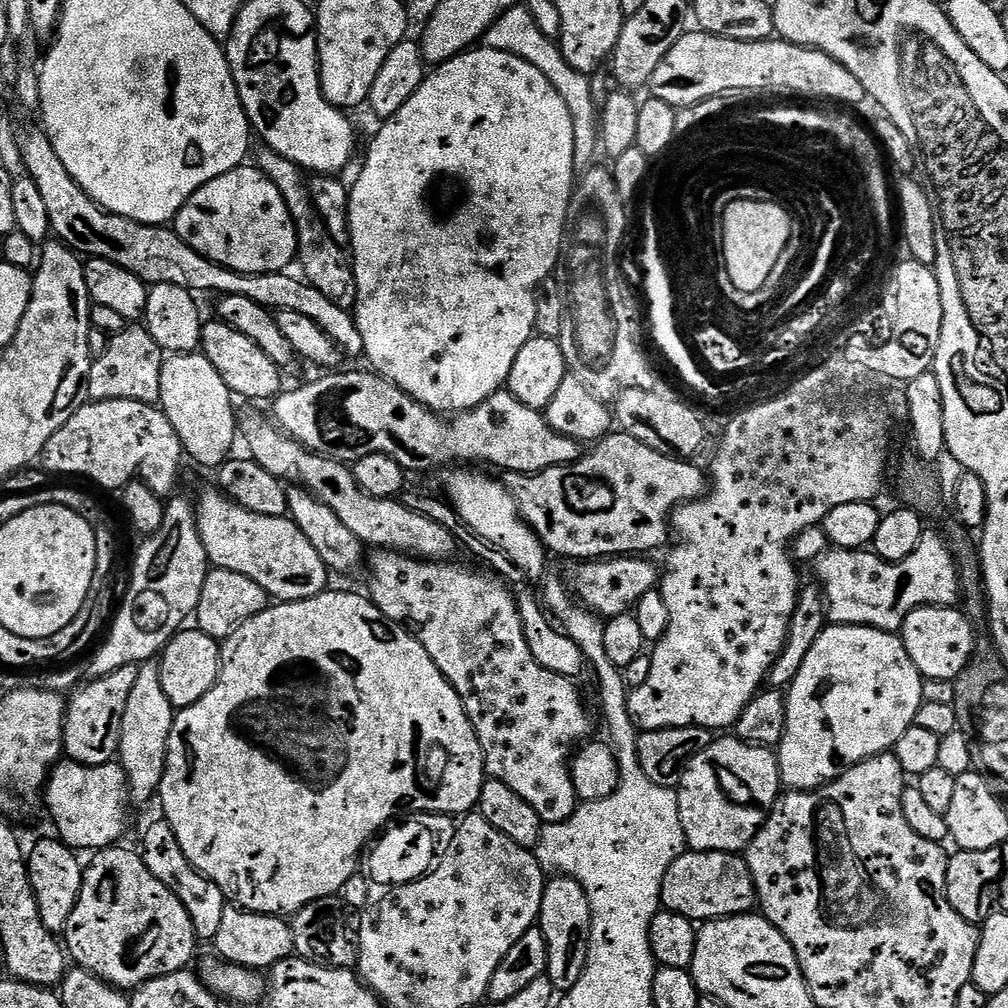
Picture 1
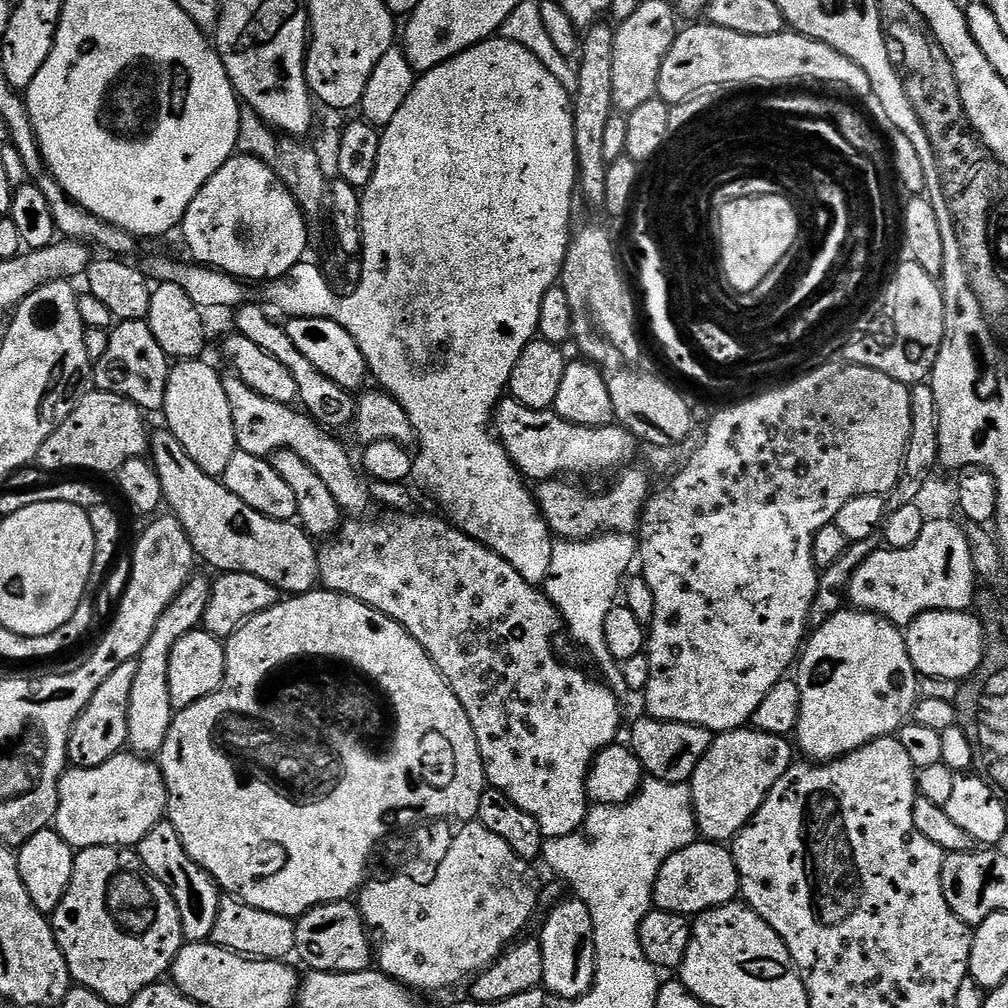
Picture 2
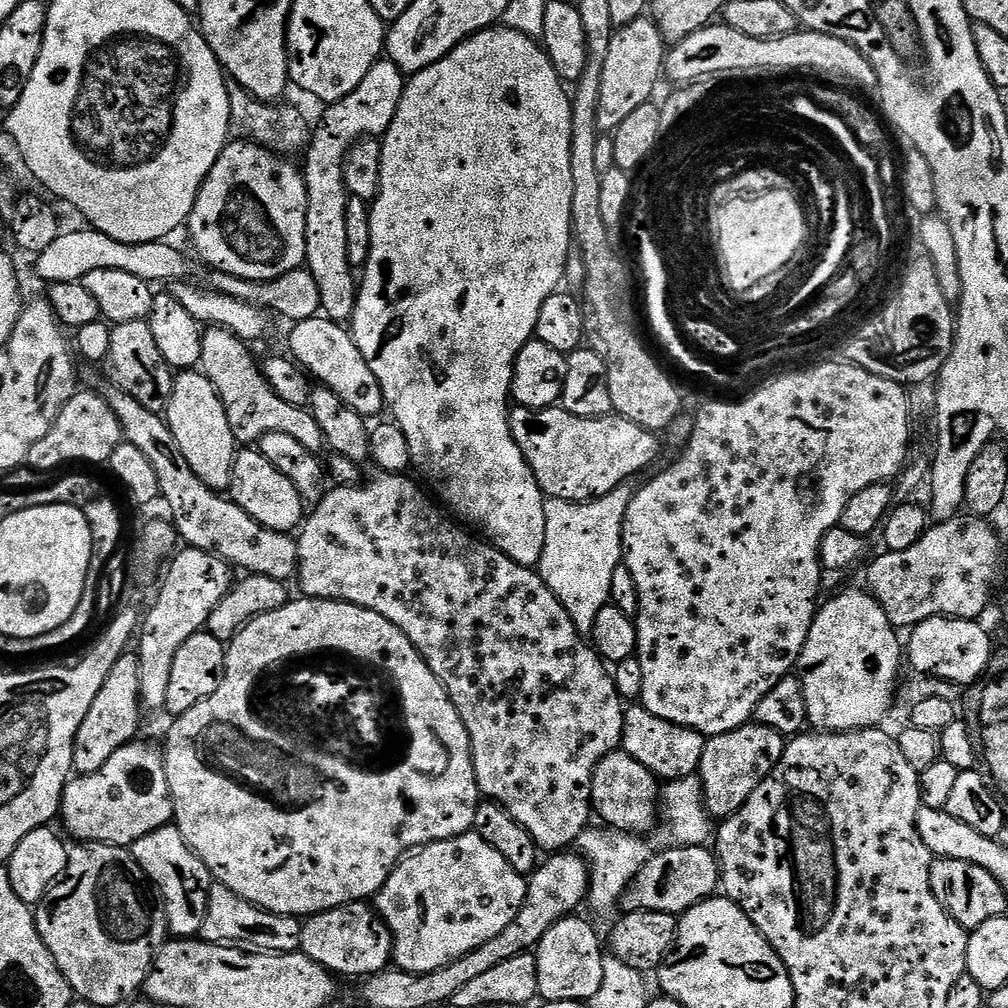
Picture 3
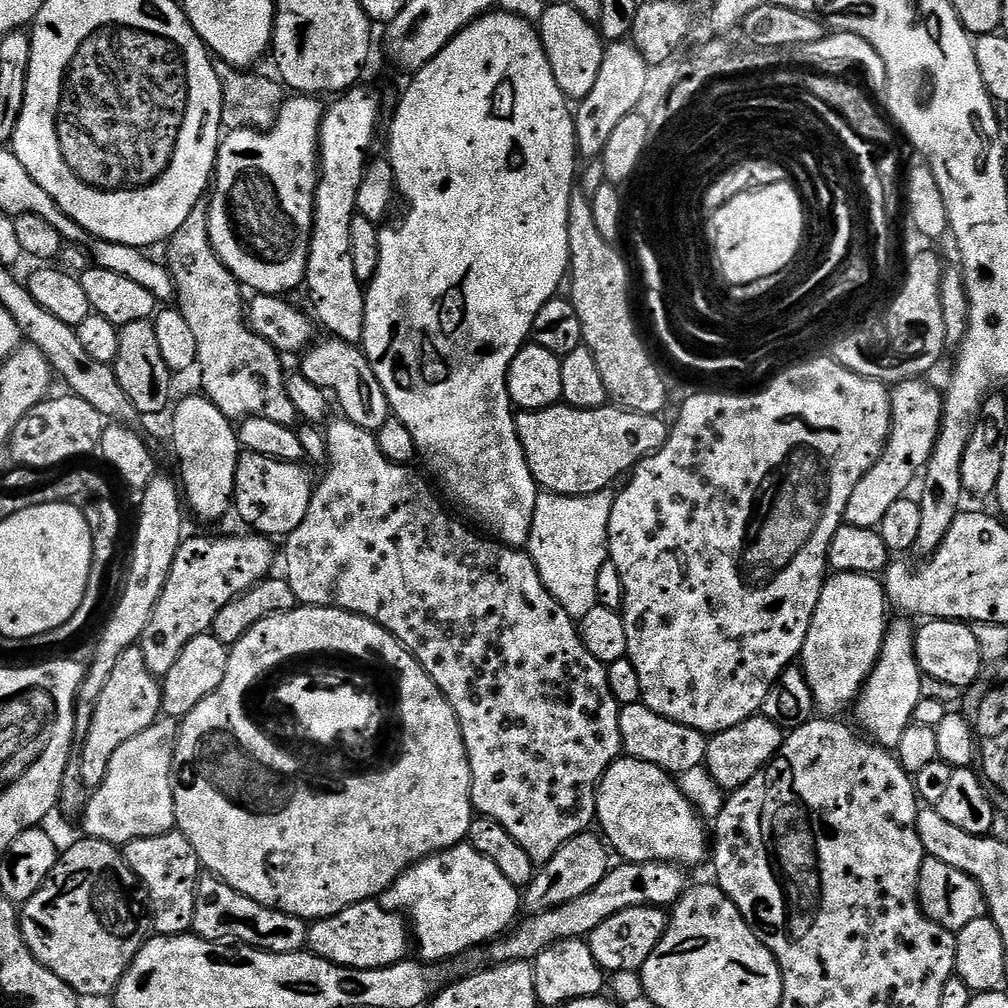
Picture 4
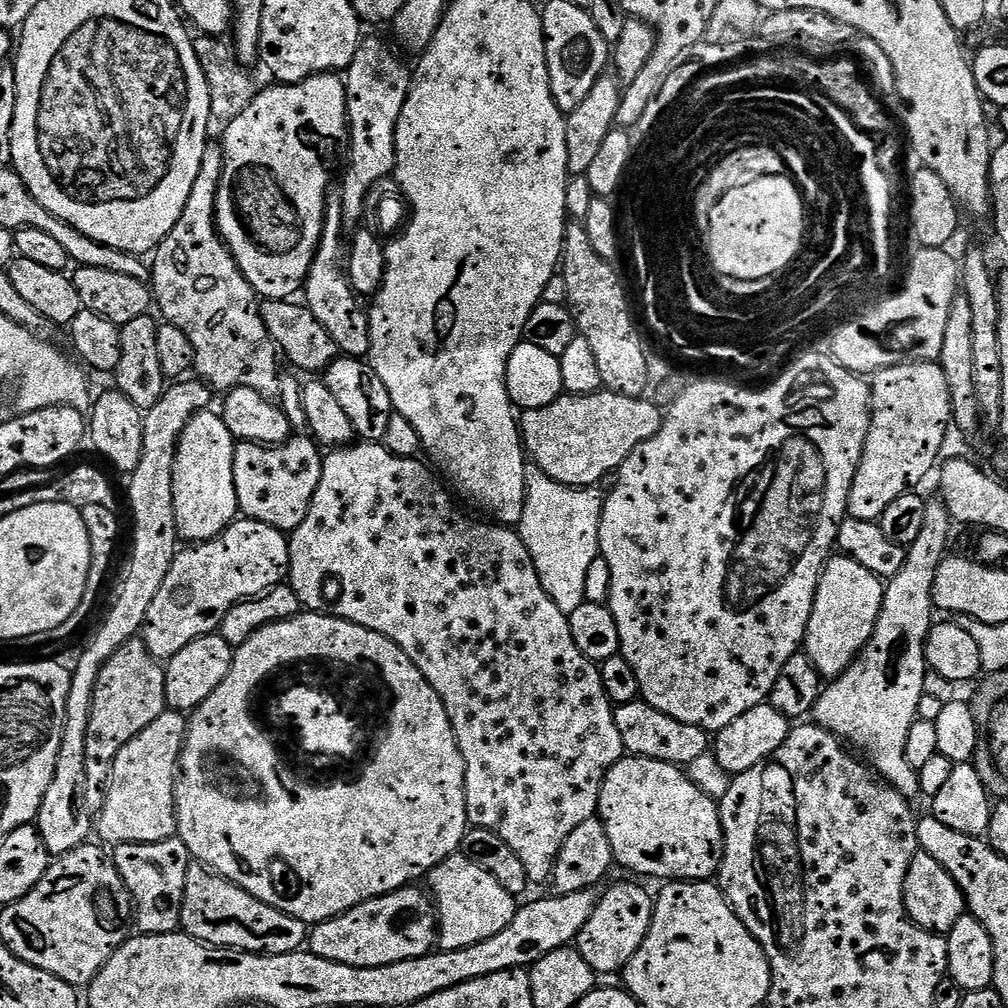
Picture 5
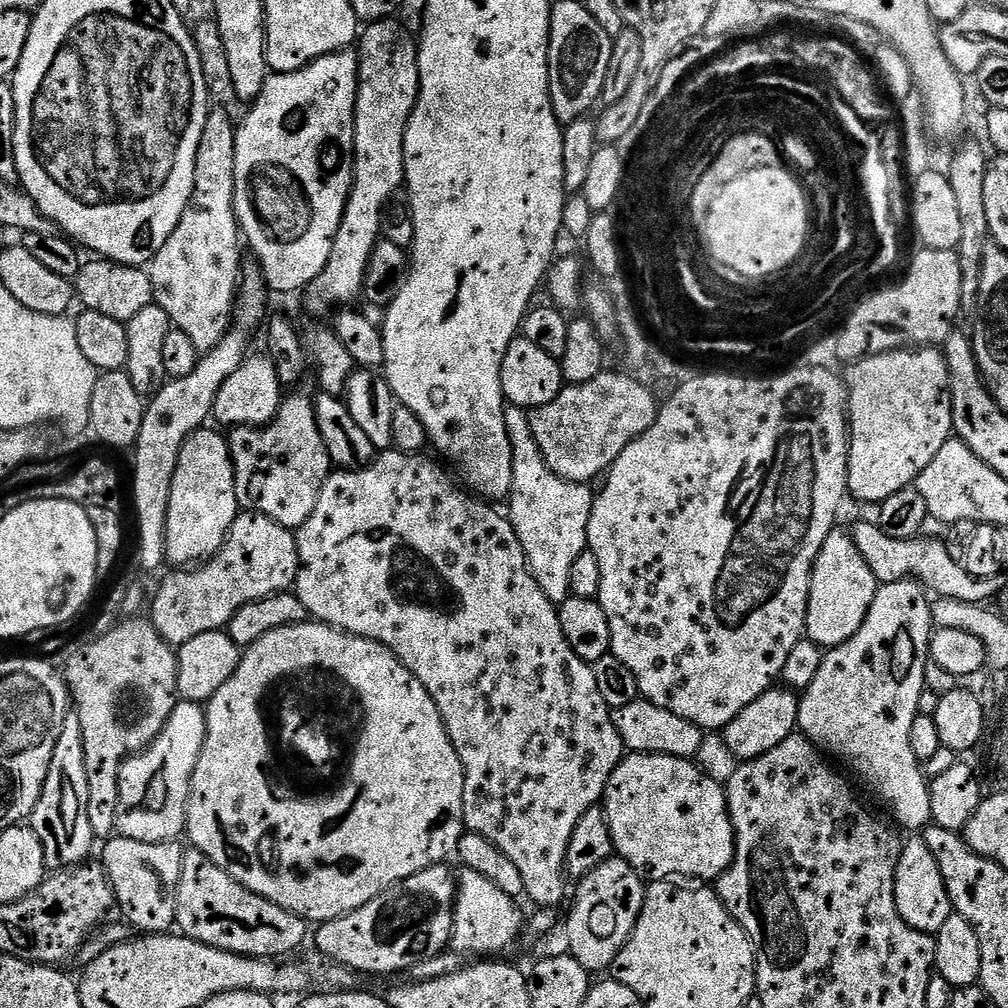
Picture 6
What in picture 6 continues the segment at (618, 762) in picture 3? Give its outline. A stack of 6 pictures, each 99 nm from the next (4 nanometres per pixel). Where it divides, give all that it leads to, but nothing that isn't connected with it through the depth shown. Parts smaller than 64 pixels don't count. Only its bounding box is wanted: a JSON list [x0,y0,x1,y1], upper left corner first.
[602,752,736,882]

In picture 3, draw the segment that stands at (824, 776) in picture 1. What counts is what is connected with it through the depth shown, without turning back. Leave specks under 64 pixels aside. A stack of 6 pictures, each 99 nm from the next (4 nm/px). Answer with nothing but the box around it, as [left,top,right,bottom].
[798,590,902,732]

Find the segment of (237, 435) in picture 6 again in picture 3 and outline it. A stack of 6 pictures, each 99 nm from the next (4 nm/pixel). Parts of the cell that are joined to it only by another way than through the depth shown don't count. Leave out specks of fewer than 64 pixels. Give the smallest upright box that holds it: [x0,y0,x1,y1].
[230,446,306,533]

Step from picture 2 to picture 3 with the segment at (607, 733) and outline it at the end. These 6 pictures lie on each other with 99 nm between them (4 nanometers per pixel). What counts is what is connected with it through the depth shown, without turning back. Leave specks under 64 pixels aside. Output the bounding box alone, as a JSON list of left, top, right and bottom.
[296,471,626,854]

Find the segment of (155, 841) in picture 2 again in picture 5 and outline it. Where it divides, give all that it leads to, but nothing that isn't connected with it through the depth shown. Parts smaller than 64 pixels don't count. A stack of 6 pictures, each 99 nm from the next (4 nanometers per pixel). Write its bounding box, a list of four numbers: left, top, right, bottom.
[114,838,190,936]

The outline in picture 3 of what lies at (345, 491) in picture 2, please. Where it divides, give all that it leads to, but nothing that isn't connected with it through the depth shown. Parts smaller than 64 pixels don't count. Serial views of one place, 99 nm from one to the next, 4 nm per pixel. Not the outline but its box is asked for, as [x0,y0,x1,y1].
[199,326,326,453]

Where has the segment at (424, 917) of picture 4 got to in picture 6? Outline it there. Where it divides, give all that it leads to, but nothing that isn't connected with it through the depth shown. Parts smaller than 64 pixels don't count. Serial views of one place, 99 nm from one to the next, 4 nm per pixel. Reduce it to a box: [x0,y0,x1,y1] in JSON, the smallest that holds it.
[451,871,522,958]

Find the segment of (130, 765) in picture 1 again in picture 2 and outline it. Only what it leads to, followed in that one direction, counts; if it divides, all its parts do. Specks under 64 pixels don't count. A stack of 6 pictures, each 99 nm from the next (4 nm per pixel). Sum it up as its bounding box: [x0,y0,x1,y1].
[128,575,212,758]

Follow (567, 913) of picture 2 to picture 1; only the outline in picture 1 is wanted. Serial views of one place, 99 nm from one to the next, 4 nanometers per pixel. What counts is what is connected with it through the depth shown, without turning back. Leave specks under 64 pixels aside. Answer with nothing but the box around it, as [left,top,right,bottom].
[538,875,591,993]

